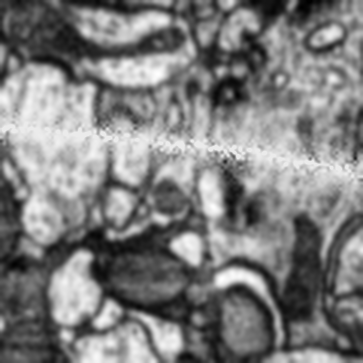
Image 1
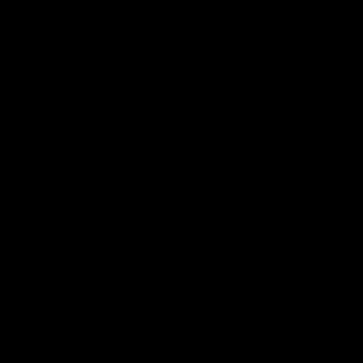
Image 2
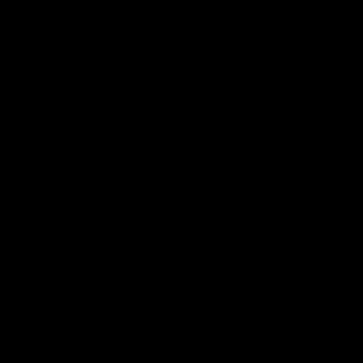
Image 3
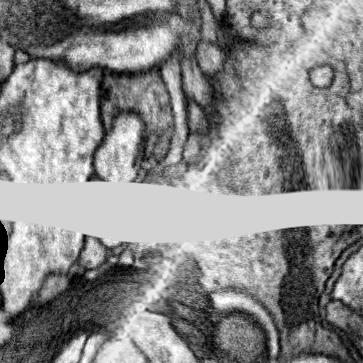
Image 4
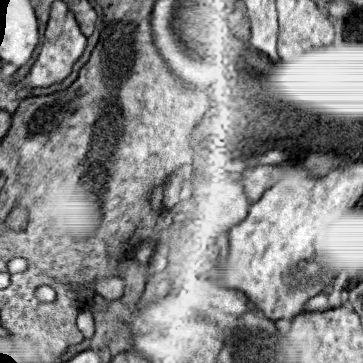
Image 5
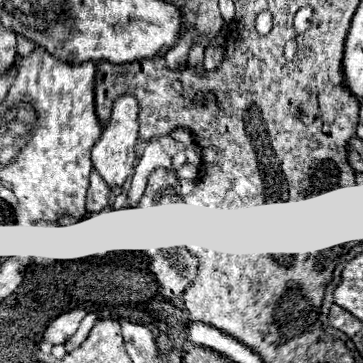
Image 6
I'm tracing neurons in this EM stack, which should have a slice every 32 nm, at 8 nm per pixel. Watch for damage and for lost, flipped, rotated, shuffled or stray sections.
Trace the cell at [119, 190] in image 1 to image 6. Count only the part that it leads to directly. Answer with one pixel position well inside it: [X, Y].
[99, 193]

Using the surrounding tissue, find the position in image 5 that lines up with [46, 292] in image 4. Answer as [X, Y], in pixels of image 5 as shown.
[331, 164]

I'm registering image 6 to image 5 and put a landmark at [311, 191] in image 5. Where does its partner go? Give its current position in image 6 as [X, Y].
[56, 200]

